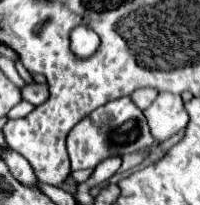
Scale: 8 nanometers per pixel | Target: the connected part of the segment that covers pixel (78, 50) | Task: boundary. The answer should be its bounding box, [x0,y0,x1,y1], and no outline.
[70,25,98,59]

